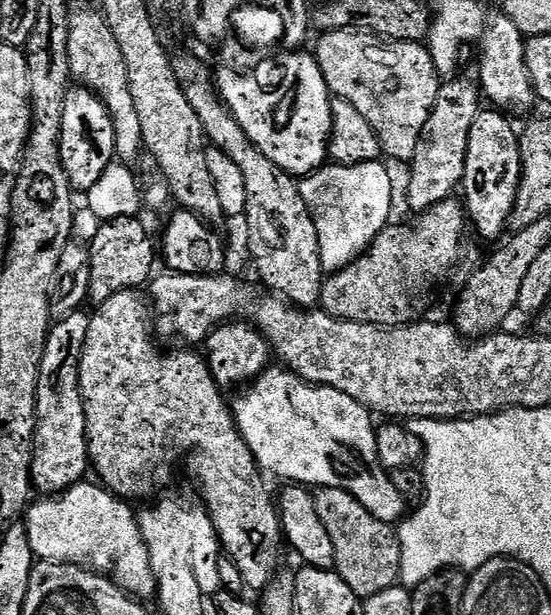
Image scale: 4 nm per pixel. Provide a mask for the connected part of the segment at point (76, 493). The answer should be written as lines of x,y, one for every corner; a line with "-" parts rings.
83,481
75,487
69,487
66,491
42,497
39,503
37,501
30,503
25,514
25,525
28,541
32,545
35,556
48,563
77,563
89,565
102,573
114,571
113,582
121,590
134,597
153,596
156,591
154,569
150,564
150,553
142,536
142,528
138,526
136,511
133,511
115,492
97,482
96,484
90,482

